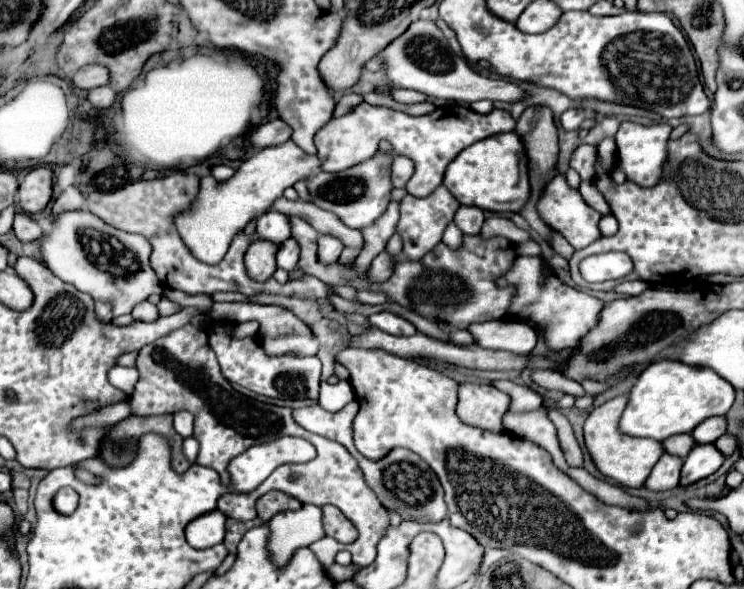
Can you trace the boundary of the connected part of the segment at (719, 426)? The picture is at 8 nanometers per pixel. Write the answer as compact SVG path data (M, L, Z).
M713 416L713 418L701 422L691 434L697 444L707 444L707 442L715 442L717 438L721 438L725 434L725 430L727 430L727 418Z

